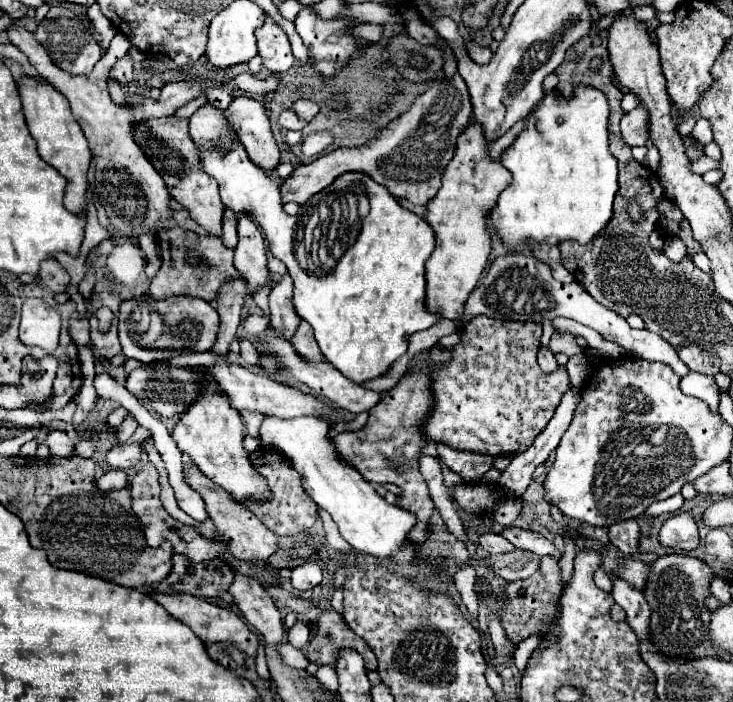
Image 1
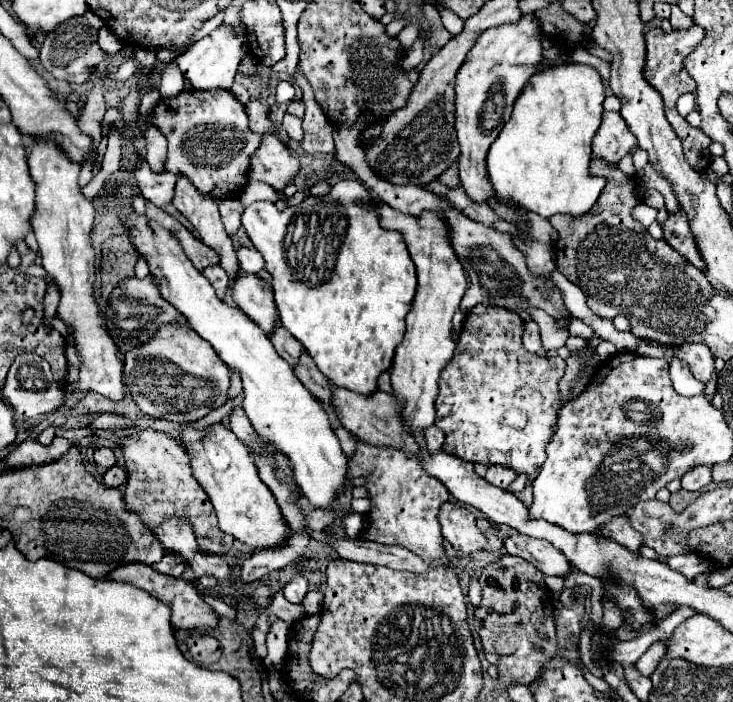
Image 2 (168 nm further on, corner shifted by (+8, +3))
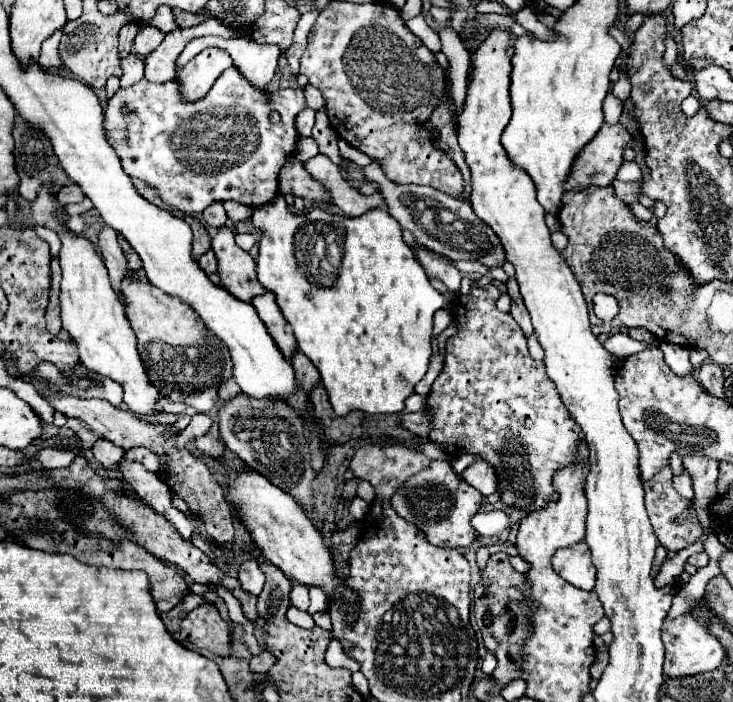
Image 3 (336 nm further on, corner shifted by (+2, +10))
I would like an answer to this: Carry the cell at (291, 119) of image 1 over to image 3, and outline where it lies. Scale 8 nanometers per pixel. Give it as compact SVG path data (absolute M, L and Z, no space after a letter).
M308 84L308 86L304 88L304 96L306 96L306 106L308 106L308 108L318 110L318 108L324 106L324 98L322 98L322 94L318 92L318 88L314 88L314 86Z

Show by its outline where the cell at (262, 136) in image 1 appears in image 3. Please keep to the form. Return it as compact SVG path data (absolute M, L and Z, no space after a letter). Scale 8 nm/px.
M290 156L286 164L280 168L278 184L282 194L294 194L316 202L330 202L330 196L326 194L326 190L306 172L304 164L296 160L296 156Z

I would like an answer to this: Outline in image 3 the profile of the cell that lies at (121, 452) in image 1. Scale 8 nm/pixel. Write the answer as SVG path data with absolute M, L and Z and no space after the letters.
M100 438L100 440L96 440L94 446L92 446L92 454L94 454L94 458L96 458L104 468L112 468L112 466L116 466L116 464L122 460L124 450L118 448L118 446L114 446L114 444L110 444L110 440Z

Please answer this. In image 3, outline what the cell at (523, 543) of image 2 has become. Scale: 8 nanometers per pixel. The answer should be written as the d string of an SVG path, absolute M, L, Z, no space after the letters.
M584 542L556 550L556 554L552 556L552 568L572 586L582 590L594 590L596 568L590 560L590 550Z

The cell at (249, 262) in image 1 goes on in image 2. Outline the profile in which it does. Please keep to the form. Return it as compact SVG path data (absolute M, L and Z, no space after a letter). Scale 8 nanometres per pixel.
M240 271L238 279L232 285L234 303L254 321L264 333L272 333L278 325L278 311L274 305L272 287L258 279L254 273Z

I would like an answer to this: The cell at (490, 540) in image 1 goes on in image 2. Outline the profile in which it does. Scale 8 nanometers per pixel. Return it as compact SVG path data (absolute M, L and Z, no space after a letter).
M446 501L440 505L438 521L444 539L462 555L472 555L486 545L486 535L476 527L474 513L462 503Z

